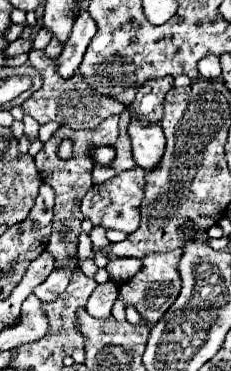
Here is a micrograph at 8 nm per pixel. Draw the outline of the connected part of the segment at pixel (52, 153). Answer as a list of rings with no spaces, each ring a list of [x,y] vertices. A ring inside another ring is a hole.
[[[109,117],[105,119],[99,127],[95,129],[83,129],[83,131],[75,131],[69,127],[59,127],[55,131],[55,135],[43,145],[43,149],[37,153],[37,169],[39,175],[45,183],[49,183],[55,189],[55,219],[51,223],[53,231],[47,243],[47,251],[53,255],[55,259],[55,269],[61,269],[65,265],[71,263],[71,259],[77,255],[77,239],[81,235],[81,223],[83,223],[83,215],[79,209],[79,203],[83,199],[83,195],[91,189],[93,181],[91,181],[91,169],[93,169],[93,161],[89,161],[87,157],[87,149],[89,147],[99,147],[99,145],[113,145],[115,139],[119,135],[119,117]],[[61,141],[73,141],[73,157],[71,159],[61,159],[57,155],[59,143]]]

